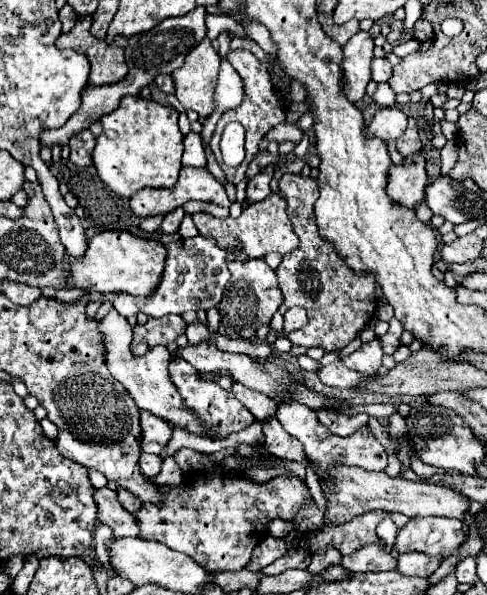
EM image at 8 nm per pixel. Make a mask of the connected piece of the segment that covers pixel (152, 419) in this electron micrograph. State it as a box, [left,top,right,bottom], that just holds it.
[141,411,173,453]

